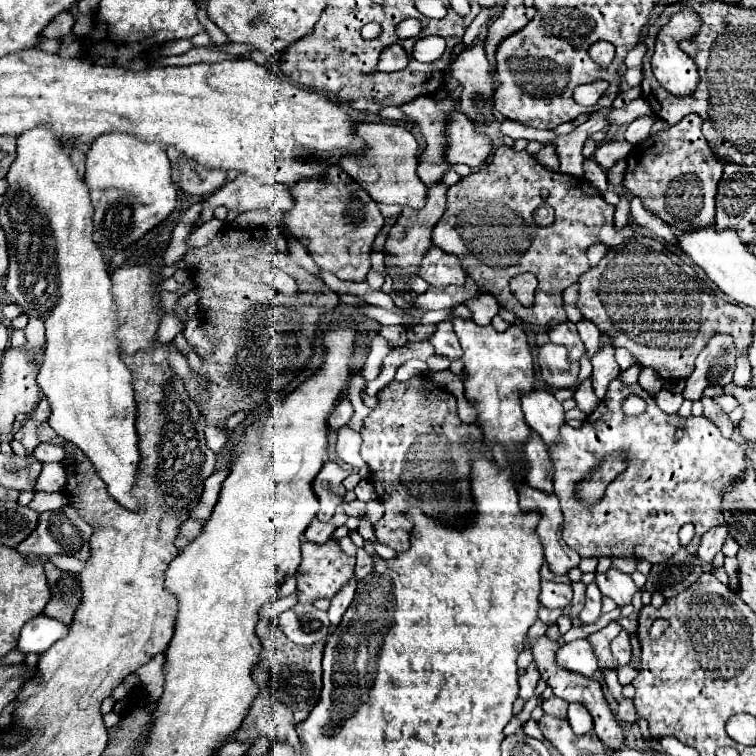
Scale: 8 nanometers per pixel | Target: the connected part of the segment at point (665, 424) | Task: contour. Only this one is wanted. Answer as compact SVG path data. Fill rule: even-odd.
M619 379L611 381L605 399L597 405L597 409L591 415L587 415L583 427L573 429L569 425L563 425L561 437L563 437L559 445L561 449L553 449L549 453L551 461L555 463L553 493L559 497L565 515L561 537L581 557L631 557L631 559L647 559L649 563L661 563L679 551L681 543L677 533L685 523L691 523L695 527L695 535L689 541L687 551L697 553L701 535L707 529L725 523L721 515L721 497L729 489L727 485L731 485L731 479L749 467L749 461L745 457L747 445L725 439L707 417L681 419L679 415L667 415L655 405L653 397L647 391L643 391L639 385L623 385ZM623 393L639 393L639 397L643 397L647 403L645 413L637 417L625 415L623 409L619 407L619 399L623 399ZM677 429L685 431L685 435L679 441L675 441L673 435ZM613 451L627 451L629 467L613 483L609 483L605 501L599 501L593 507L575 501L577 481L583 475L587 475L587 471L591 471L593 465L597 465L605 453L613 453Z

